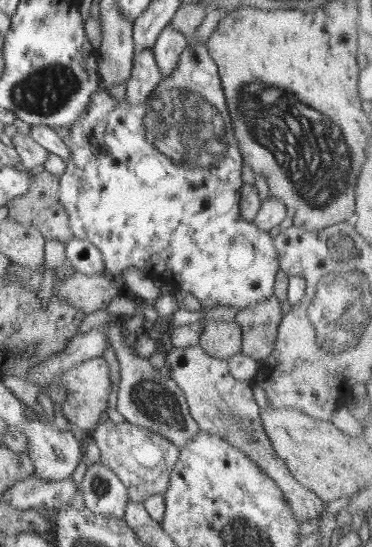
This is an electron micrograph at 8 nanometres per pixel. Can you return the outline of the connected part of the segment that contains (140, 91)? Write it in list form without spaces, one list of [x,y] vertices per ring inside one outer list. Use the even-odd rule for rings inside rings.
[[[152,49],[138,50],[133,58],[130,78],[127,80],[126,104],[139,105],[151,96],[152,90],[163,80]]]

